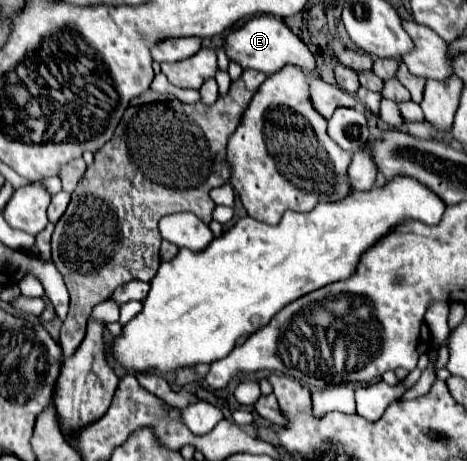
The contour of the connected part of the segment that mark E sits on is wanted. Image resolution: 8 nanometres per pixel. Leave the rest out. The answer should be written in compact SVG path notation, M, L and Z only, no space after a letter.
M274 16L250 18L240 28L232 30L224 40L224 52L226 52L228 60L238 62L244 70L252 68L252 70L258 70L264 74L274 74L276 70L280 70L286 64L294 64L294 66L302 68L304 72L310 72L316 68L314 56L308 50L308 46L282 20L278 20Z

